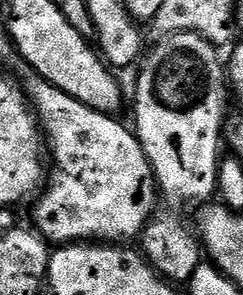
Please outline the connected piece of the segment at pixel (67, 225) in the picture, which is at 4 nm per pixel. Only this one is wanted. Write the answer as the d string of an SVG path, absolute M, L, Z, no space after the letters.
M35 73L29 76L26 95L42 128L47 150L48 147L52 150L52 159L56 162L52 171L52 188L36 203L35 230L52 245L71 245L81 241L128 241L124 239L132 239L135 235L137 238L148 226L149 219L153 218L152 206L156 203L156 195L158 199L156 177L139 139L111 114L78 102L62 89L51 87Z

